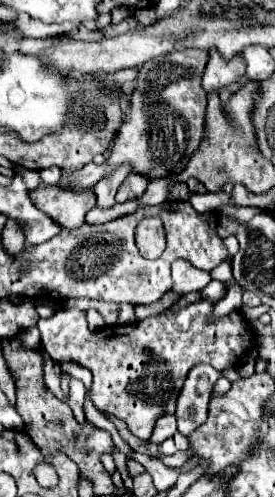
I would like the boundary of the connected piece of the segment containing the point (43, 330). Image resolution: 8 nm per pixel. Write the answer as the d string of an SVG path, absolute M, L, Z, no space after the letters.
M194 302L188 308L180 310L178 314L172 312L162 312L156 316L150 316L146 320L128 324L128 326L108 326L104 330L92 332L88 328L86 322L86 312L78 310L78 308L66 308L56 312L52 318L46 320L38 320L38 330L40 330L40 338L42 338L42 348L56 360L56 362L78 362L80 366L86 366L94 380L92 380L92 402L100 412L108 412L118 416L120 420L126 422L126 426L130 428L130 432L148 442L154 430L154 422L168 414L174 412L174 404L176 398L182 390L182 384L188 376L188 372L196 366L196 364L210 364L216 370L228 370L234 368L238 364L238 360L244 358L246 350L250 350L254 346L254 330L250 328L250 324L246 322L246 318L242 316L242 312L234 310L228 316L222 318L212 318L210 320L210 312L212 312L212 304L210 302Z

